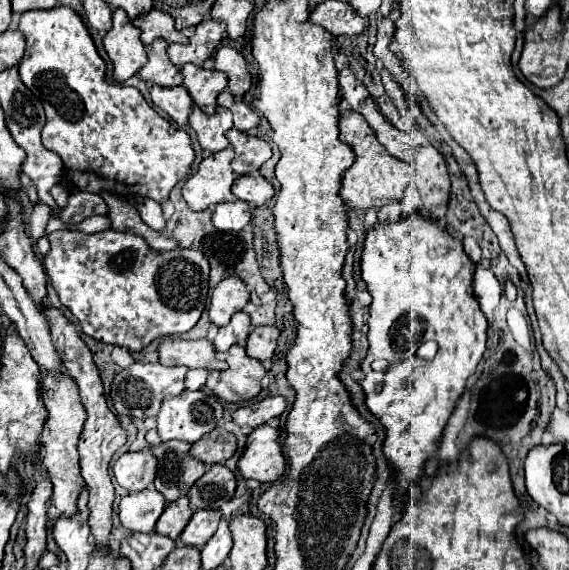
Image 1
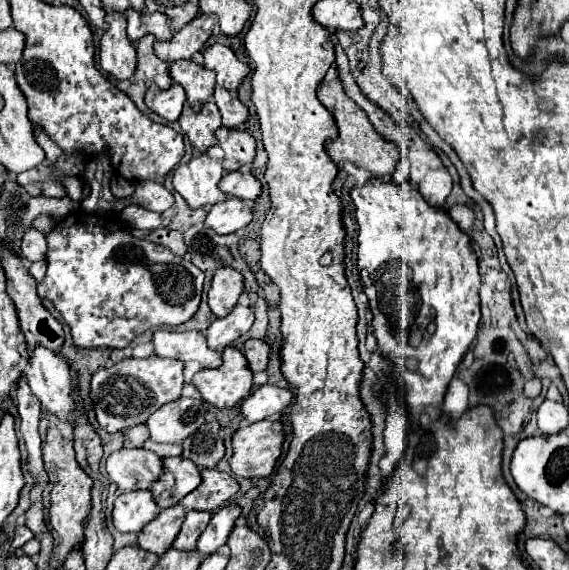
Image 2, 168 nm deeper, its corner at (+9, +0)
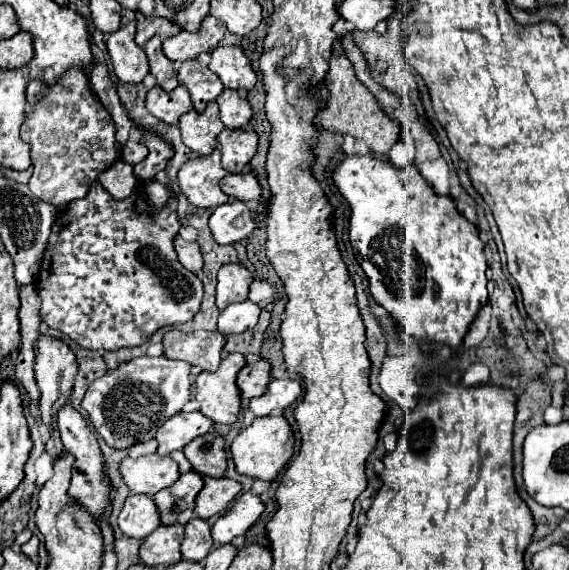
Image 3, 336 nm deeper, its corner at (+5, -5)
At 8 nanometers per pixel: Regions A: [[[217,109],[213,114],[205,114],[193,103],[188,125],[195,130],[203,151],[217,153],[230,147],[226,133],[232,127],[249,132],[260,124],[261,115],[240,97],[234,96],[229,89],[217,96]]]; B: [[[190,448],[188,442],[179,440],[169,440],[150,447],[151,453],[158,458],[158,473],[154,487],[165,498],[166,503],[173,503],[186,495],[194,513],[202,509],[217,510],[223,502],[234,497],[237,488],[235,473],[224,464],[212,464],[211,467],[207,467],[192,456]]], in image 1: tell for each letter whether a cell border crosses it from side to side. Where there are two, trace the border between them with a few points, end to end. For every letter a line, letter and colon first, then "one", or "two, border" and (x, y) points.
A: two, border (218, 105), (220, 104), (229, 110), (233, 126)
B: two, border (207, 467), (192, 484), (186, 495)

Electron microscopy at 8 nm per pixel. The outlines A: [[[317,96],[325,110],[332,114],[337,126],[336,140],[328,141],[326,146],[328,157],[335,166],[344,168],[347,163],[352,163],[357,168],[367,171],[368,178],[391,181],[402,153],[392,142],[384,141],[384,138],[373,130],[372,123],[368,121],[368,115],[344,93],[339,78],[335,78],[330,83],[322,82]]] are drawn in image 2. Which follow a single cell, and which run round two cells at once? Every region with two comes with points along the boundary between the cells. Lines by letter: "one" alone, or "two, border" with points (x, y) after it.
A: one

